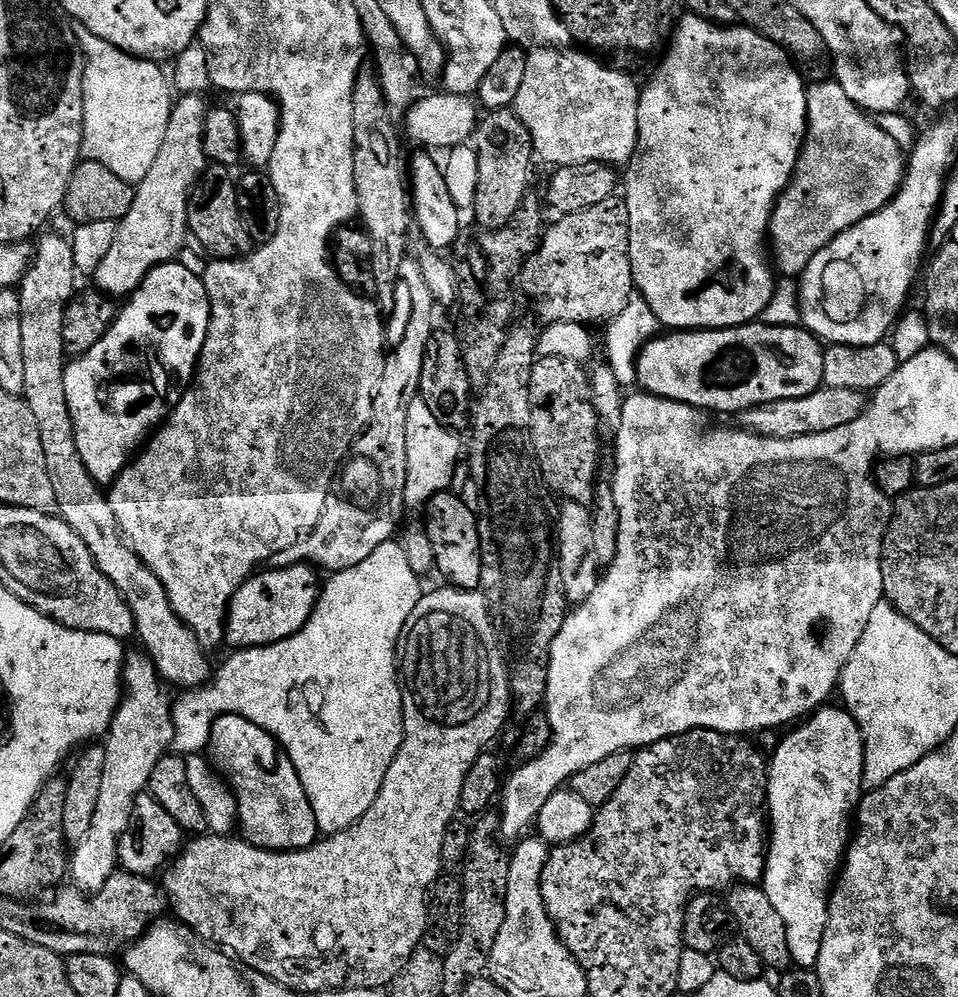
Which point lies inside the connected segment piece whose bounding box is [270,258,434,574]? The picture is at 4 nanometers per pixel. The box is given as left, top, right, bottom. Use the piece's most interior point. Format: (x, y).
(362, 511)

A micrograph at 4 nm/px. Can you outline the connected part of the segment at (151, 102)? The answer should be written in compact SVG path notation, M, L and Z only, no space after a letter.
M77 27L75 33L86 61L83 159L102 162L118 178L138 185L150 174L162 138L166 138L166 122L170 122L174 103L169 77L168 80L164 77L159 63L126 54L118 46L98 38L98 34L90 34L90 30Z

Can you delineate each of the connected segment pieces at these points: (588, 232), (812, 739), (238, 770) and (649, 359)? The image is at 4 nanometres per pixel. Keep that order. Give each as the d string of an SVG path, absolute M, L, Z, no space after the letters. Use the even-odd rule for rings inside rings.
M613 198L598 206L590 206L585 212L569 212L559 217L557 224L549 223L543 233L540 249L527 260L522 269L522 288L536 300L536 312L545 325L574 322L585 326L607 325L615 320L626 302L634 295L632 263L630 262L630 234L628 211L623 199Z
M825 706L817 708L811 716L803 722L797 723L787 733L788 737L776 748L776 753L770 756L768 765L768 802L766 805L766 816L770 821L770 835L766 840L766 859L764 861L764 879L762 887L766 898L778 910L782 922L786 922L786 942L790 946L792 963L797 968L815 969L818 962L818 954L822 954L822 938L826 934L826 922L828 921L828 897L832 895L834 881L843 865L845 855L850 843L850 833L854 828L854 817L859 809L862 793L865 791L862 782L862 770L864 769L864 739L859 722L850 715L848 709L843 706Z
M220 714L212 720L206 752L216 771L228 781L232 793L236 795L240 815L238 828L243 839L255 848L266 848L269 852L299 852L301 848L316 843L318 829L310 798L306 798L306 790L298 778L298 770L294 770L294 762L290 762L275 736L244 716Z
M753 322L743 324L740 328L676 330L671 334L657 335L655 340L645 344L636 360L636 384L663 400L682 402L709 413L739 414L763 404L806 398L806 394L814 394L824 383L823 365L824 348L821 341L803 327L772 328L763 322Z

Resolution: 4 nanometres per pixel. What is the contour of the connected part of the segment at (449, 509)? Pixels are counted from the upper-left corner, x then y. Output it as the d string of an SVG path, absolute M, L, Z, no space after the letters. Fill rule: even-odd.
M451 491L438 494L426 506L426 523L430 542L434 542L436 568L445 575L447 583L453 588L476 590L482 578L482 558L480 557L480 535L476 525L476 512L452 496Z

